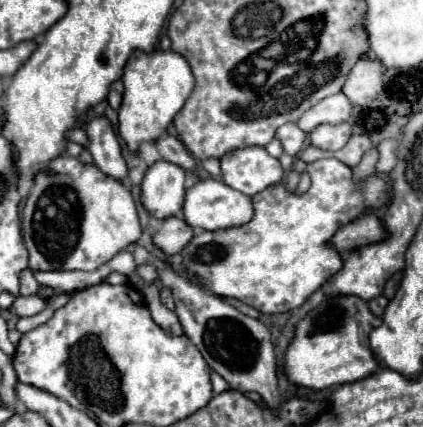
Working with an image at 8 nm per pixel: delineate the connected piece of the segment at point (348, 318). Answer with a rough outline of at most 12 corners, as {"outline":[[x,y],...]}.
{"outline":[[356,295],[306,313],[284,351],[296,387],[322,391],[374,373],[382,321]]}

